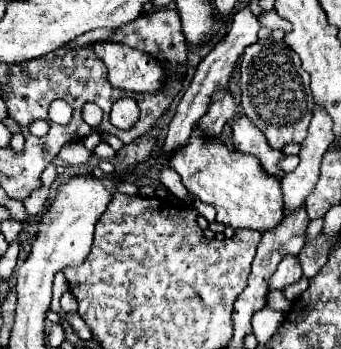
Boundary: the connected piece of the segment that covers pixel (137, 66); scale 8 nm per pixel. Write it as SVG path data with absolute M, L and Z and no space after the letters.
M97 43L95 53L109 69L109 83L117 89L157 93L169 75L163 63L127 45Z

